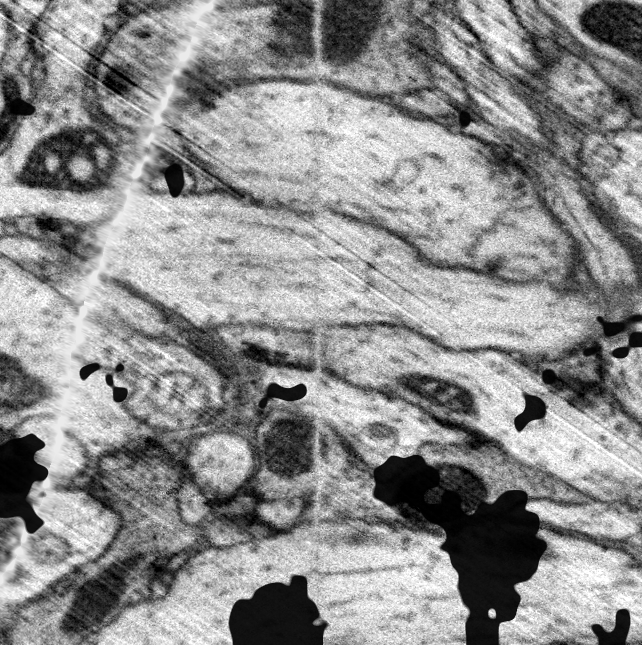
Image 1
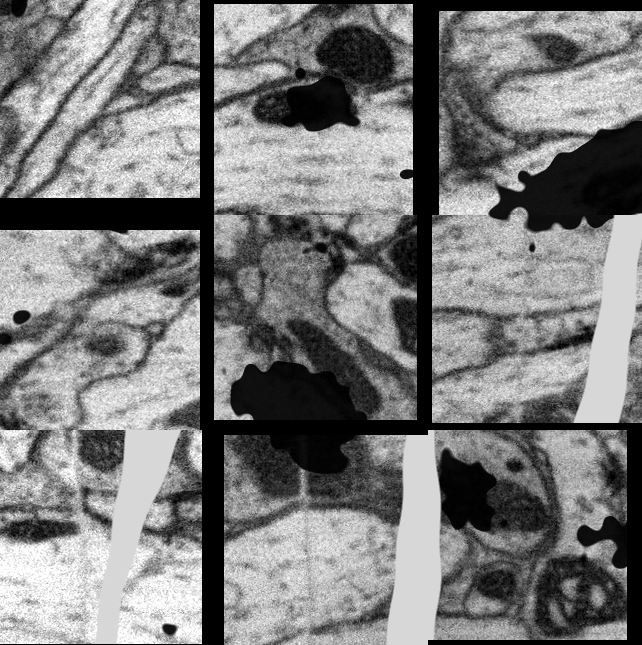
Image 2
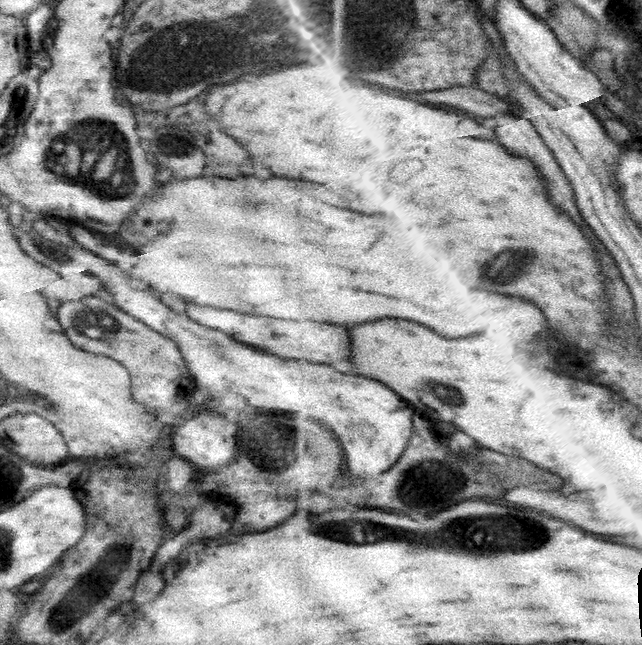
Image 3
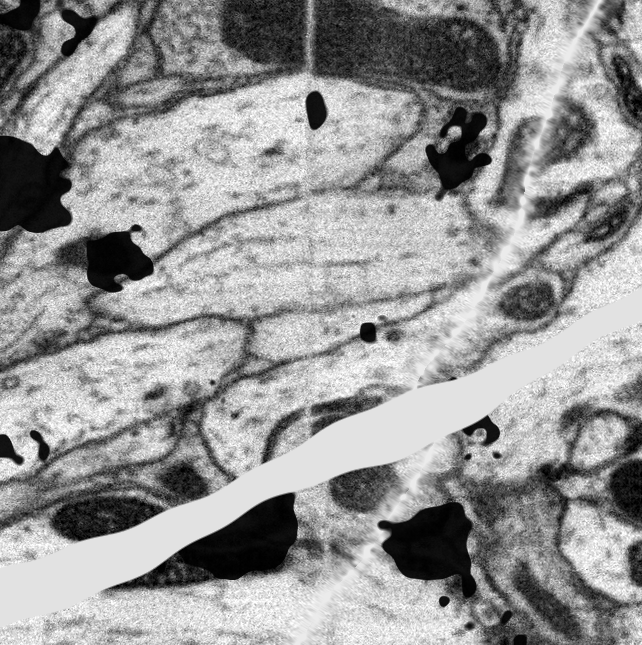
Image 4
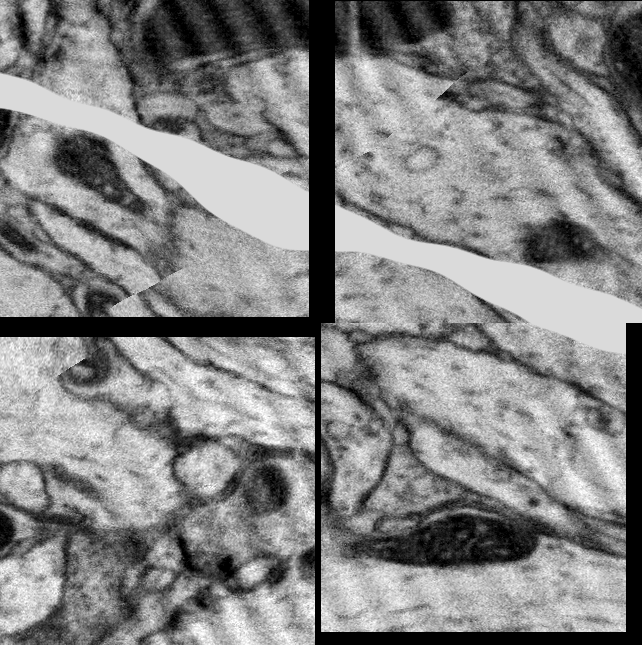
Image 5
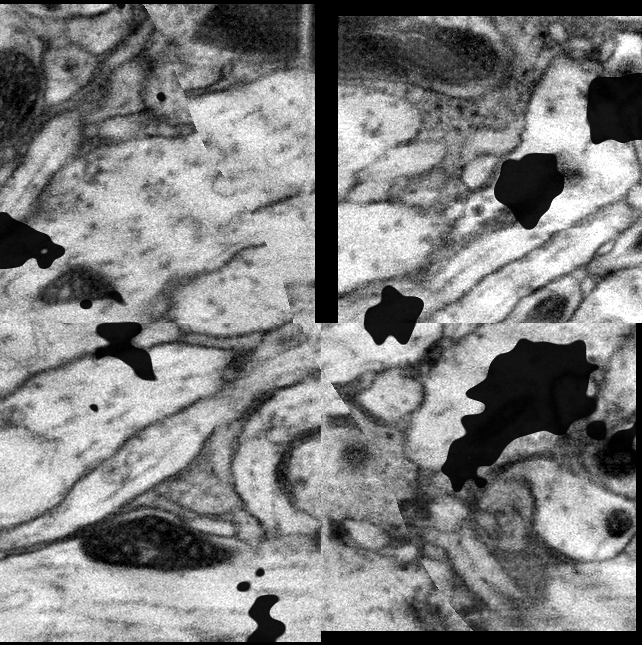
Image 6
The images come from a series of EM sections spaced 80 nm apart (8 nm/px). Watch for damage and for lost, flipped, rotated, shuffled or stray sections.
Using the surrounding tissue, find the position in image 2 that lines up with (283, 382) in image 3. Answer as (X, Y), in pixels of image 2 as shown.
(538, 375)

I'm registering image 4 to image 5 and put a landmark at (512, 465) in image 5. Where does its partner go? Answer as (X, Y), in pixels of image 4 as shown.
(78, 439)

